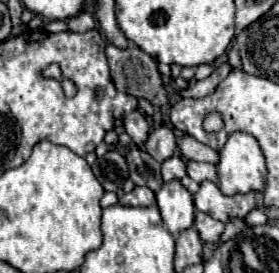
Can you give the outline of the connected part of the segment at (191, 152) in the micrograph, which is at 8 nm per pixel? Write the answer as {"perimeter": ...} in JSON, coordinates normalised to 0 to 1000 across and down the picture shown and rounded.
{"perimeter":[[[656,495],[656,509],[642,516],[642,546],[656,560],[656,575],[685,582],[685,590],[728,590],[728,597],[778,597],[785,560],[742,531],[728,531],[720,516],[706,516],[685,495]]]}

